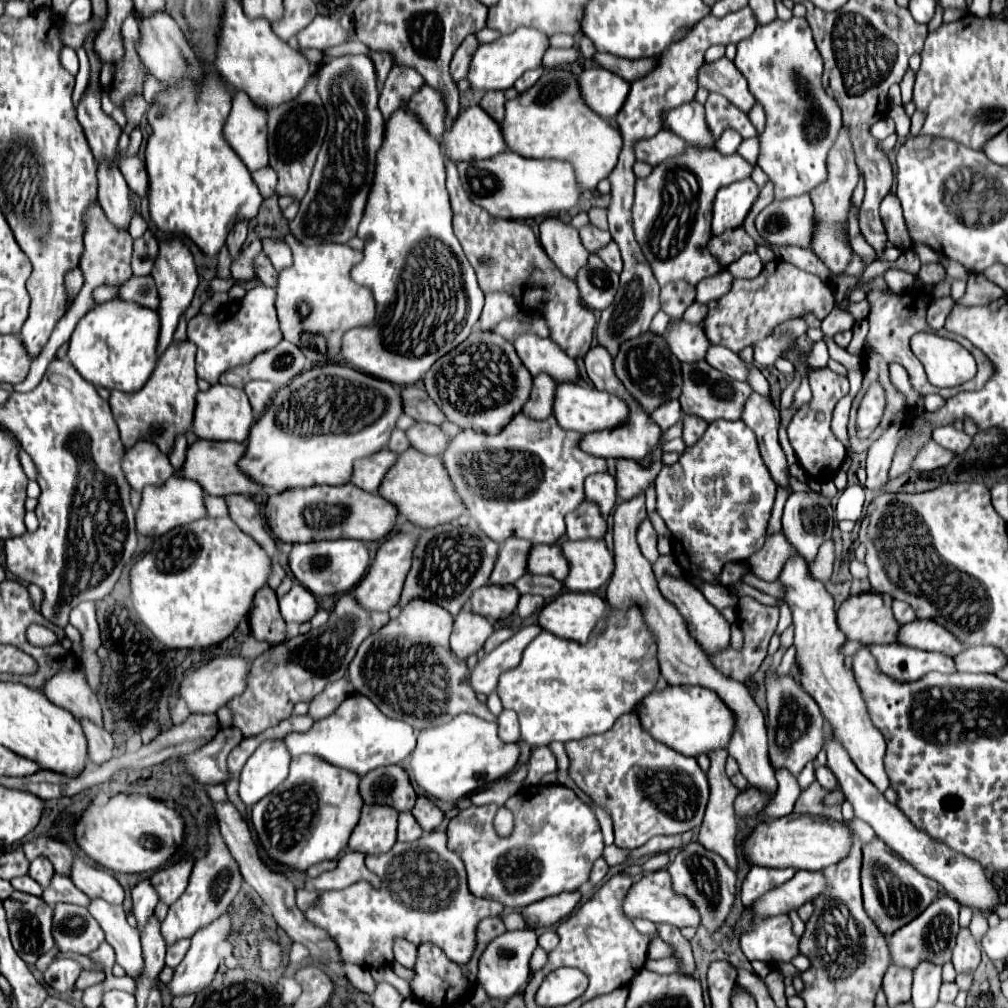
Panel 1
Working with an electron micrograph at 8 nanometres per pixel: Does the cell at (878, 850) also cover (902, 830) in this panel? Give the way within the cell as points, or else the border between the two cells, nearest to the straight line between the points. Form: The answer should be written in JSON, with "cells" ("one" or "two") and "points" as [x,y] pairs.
{"cells":"two","points":[[875,836],[878,836],[892,851],[901,855],[908,863],[913,864],[922,875],[937,881],[941,885],[941,889]]}

